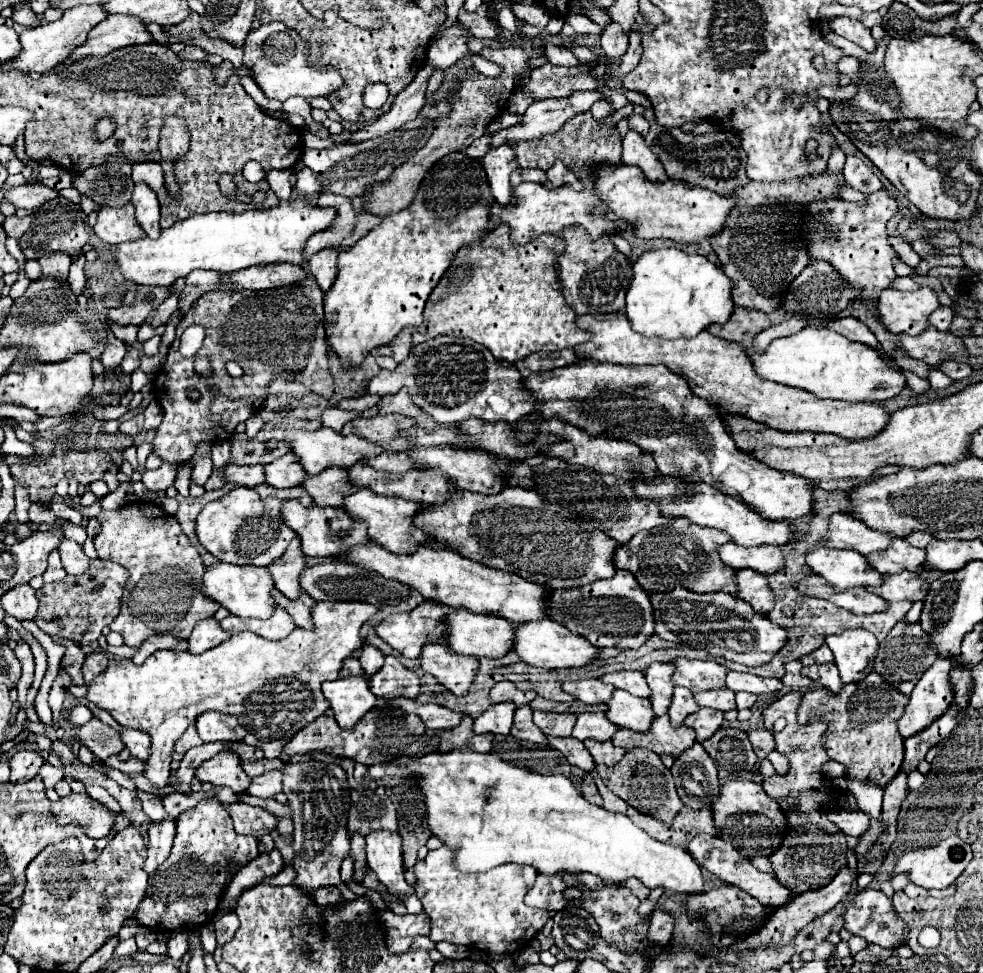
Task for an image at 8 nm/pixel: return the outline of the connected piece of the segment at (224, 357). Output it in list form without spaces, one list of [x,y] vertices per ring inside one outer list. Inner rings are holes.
[[[308,276],[308,278],[310,278],[310,280],[306,280],[306,282],[302,282],[302,284],[282,286],[282,288],[274,288],[274,290],[260,290],[260,292],[254,292],[254,290],[208,292],[208,294],[204,294],[202,298],[196,300],[196,308],[190,310],[190,312],[180,320],[180,324],[176,326],[176,340],[174,340],[172,346],[170,346],[168,360],[166,360],[164,368],[162,368],[162,370],[156,374],[156,378],[154,378],[154,394],[156,394],[156,400],[160,402],[160,406],[162,406],[162,412],[164,412],[162,424],[160,424],[160,428],[156,430],[156,438],[154,438],[154,454],[156,454],[158,458],[162,458],[162,460],[168,462],[168,464],[184,464],[184,462],[188,462],[188,460],[192,458],[192,454],[194,454],[198,442],[202,442],[202,440],[206,440],[206,438],[212,438],[214,442],[218,442],[218,440],[230,440],[230,438],[234,436],[234,428],[236,428],[240,422],[248,420],[248,418],[252,416],[252,412],[256,412],[256,410],[264,404],[266,392],[268,392],[268,384],[276,378],[276,368],[286,368],[286,370],[282,370],[282,372],[278,374],[280,380],[296,380],[296,382],[304,384],[306,388],[310,388],[312,392],[316,392],[318,396],[322,396],[322,398],[326,398],[326,400],[332,398],[332,394],[334,394],[334,378],[332,378],[330,368],[328,368],[328,342],[326,342],[326,334],[324,334],[324,304],[322,304],[322,302],[324,302],[324,294],[322,294],[322,290],[318,288],[316,280],[314,280],[312,276]],[[192,324],[204,324],[204,328],[206,328],[204,344],[202,344],[202,348],[196,352],[196,356],[198,356],[198,358],[204,356],[204,358],[210,360],[210,366],[212,366],[212,374],[210,374],[210,376],[200,376],[200,374],[194,370],[194,360],[196,360],[196,356],[184,358],[184,356],[178,352],[180,334],[184,332],[184,328],[188,328],[188,326],[192,326]],[[228,360],[236,360],[236,362],[244,368],[244,376],[242,376],[242,378],[230,378],[230,376],[228,376],[228,372],[226,372],[226,362],[228,362]],[[210,386],[216,386],[220,392],[218,392],[218,394],[212,394],[212,392],[210,392]],[[196,388],[202,392],[202,396],[200,396],[200,400],[190,400],[190,398],[188,398],[188,392],[190,392],[190,390],[196,390]]]

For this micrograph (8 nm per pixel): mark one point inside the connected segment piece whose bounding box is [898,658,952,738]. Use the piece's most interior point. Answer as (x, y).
(932, 695)

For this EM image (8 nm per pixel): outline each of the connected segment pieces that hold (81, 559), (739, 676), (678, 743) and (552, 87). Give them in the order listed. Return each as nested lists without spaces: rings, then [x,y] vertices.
[[[64,538],[62,544],[58,546],[58,552],[62,556],[62,566],[68,574],[82,574],[88,568],[90,558],[84,554],[82,546],[76,544],[74,540]]]
[[[730,670],[726,674],[726,688],[738,692],[752,692],[752,694],[770,694],[782,688],[782,682],[778,678],[762,678],[750,672],[734,672]]]
[[[668,714],[656,716],[652,720],[652,728],[648,732],[638,734],[638,732],[632,732],[626,728],[618,728],[618,732],[612,736],[612,744],[622,746],[626,750],[648,748],[656,754],[672,754],[674,758],[680,752],[684,752],[686,748],[690,748],[694,744],[694,740],[696,740],[696,736],[694,736],[692,728],[688,728],[688,726],[672,728]]]
[[[544,64],[532,70],[532,76],[524,86],[520,86],[520,90],[524,94],[530,94],[534,100],[546,100],[546,98],[566,98],[576,90],[596,90],[604,82],[606,78],[594,80],[590,72],[584,68],[568,70]]]

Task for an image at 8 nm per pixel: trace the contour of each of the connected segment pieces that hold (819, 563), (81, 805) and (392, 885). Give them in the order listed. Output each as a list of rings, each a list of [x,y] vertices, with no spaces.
[[[818,546],[806,556],[808,568],[822,576],[834,590],[846,590],[852,586],[876,586],[880,584],[880,572],[876,572],[868,560],[854,550],[832,550]]]
[[[86,792],[64,796],[62,800],[52,804],[52,812],[58,824],[70,824],[70,822],[82,824],[90,838],[108,836],[118,816],[118,812],[106,808],[106,804],[94,800]]]
[[[372,832],[366,836],[366,862],[378,880],[396,896],[412,894],[414,888],[404,878],[402,836],[398,832]]]

